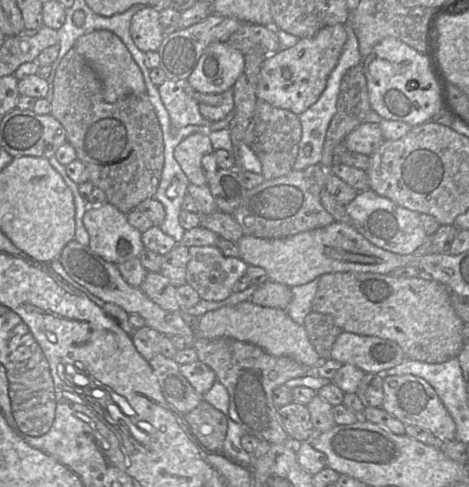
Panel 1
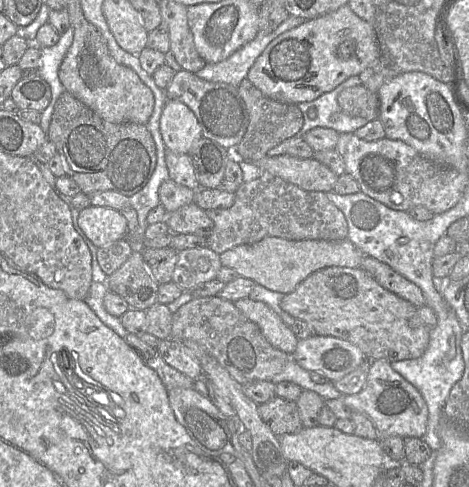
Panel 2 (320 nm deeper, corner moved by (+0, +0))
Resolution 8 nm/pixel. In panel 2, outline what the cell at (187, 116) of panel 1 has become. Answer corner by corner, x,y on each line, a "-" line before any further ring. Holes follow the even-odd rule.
181,69
176,72
165,91
168,100
182,102
193,111
201,127
203,138
213,140
231,151
234,151
243,139
248,128
249,116
238,87
227,83
206,81
195,73

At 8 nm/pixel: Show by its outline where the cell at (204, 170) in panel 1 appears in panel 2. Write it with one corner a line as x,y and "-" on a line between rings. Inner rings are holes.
167,100
160,118
160,131
167,150
180,154
188,154
203,137
193,111
176,100

